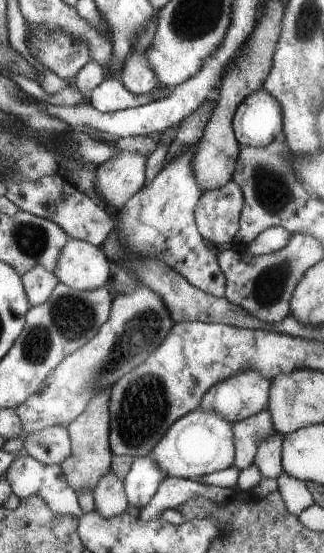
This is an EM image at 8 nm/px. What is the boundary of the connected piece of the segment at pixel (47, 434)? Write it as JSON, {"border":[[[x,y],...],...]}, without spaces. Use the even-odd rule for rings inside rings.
{"border":[[[50,426],[24,435],[22,447],[23,453],[44,465],[59,464],[70,455],[70,438],[66,428]]]}

